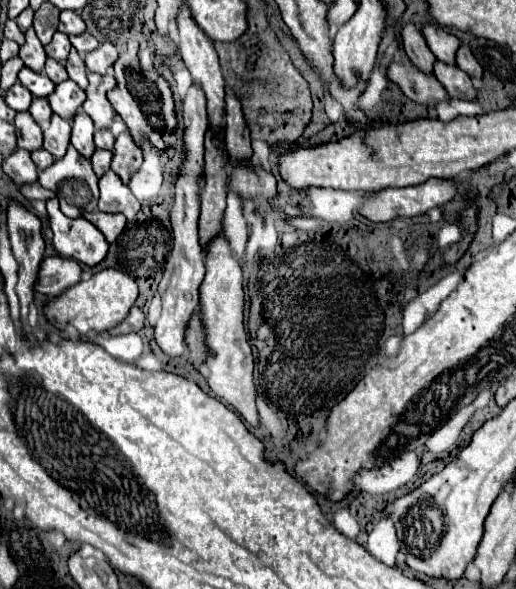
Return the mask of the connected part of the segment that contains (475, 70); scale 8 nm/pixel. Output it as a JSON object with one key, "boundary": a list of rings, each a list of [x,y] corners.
{"boundary":[[[460,46],[458,54],[456,54],[456,64],[466,72],[470,74],[472,78],[482,78],[482,66],[478,64],[478,60],[474,58],[474,54],[470,52],[468,46]]]}

